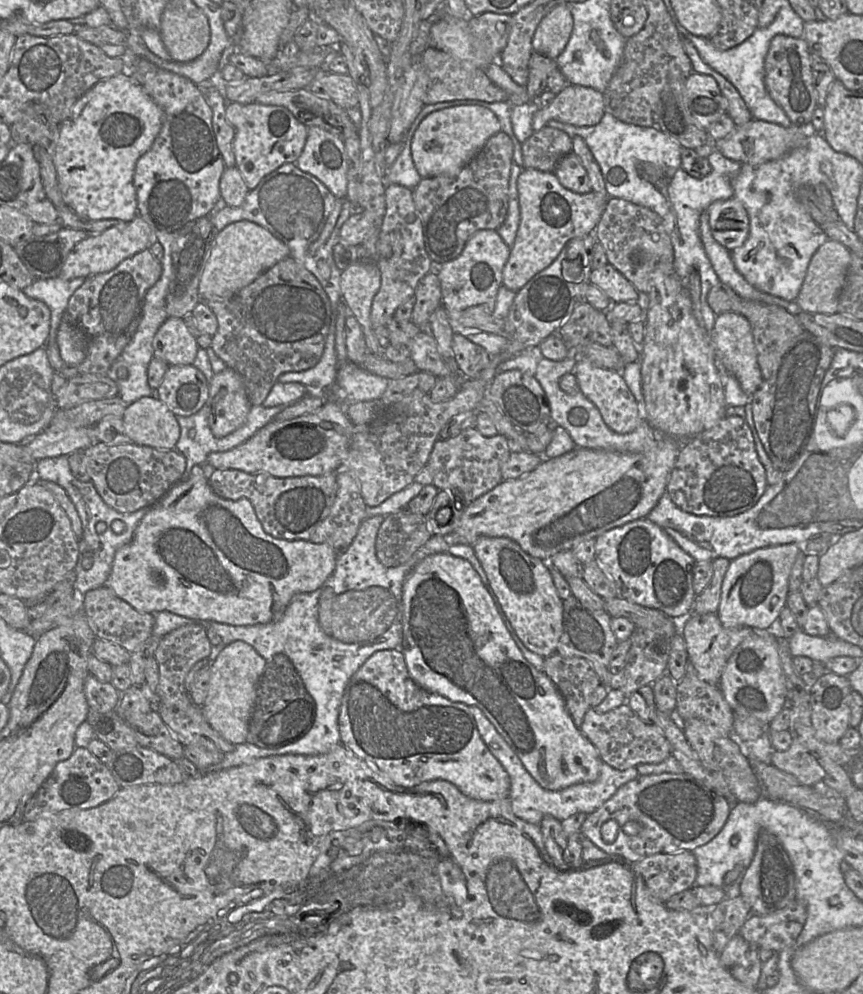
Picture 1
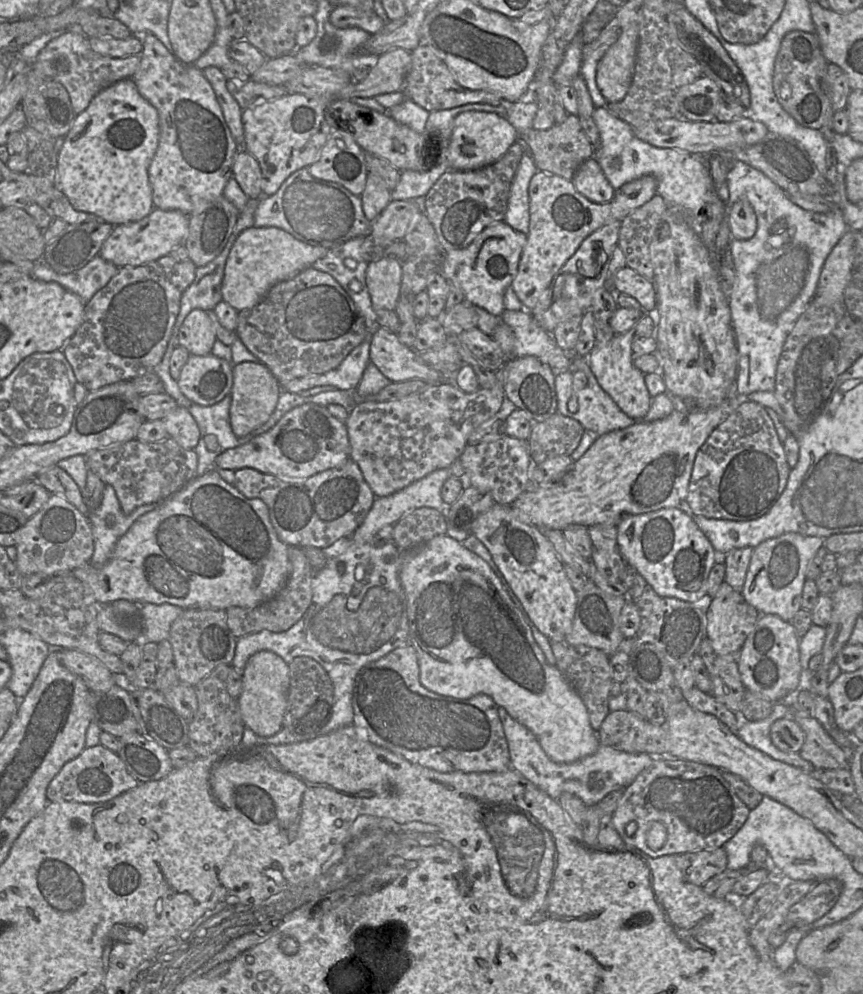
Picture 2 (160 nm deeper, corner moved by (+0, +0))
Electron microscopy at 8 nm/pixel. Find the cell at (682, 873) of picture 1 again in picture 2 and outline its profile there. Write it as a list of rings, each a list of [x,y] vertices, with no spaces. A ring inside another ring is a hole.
[[[722,847],[685,853],[687,856],[686,880],[694,885],[703,886],[715,875],[727,870],[727,854]]]

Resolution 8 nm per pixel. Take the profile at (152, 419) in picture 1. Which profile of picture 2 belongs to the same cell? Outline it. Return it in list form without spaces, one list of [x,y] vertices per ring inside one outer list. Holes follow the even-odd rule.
[[[178,405],[163,419],[169,438],[185,449],[194,449],[200,439],[197,422],[184,406]]]

